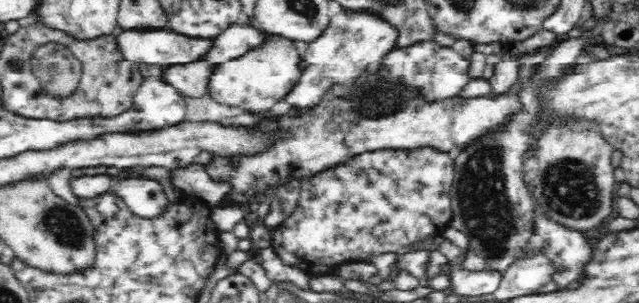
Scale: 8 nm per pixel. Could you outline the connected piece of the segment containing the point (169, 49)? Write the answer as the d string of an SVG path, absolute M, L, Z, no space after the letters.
M131 28L121 30L115 35L116 50L125 60L137 62L137 64L151 64L165 66L175 63L186 63L198 59L209 47L211 40L187 37L168 30L167 28L143 29Z

